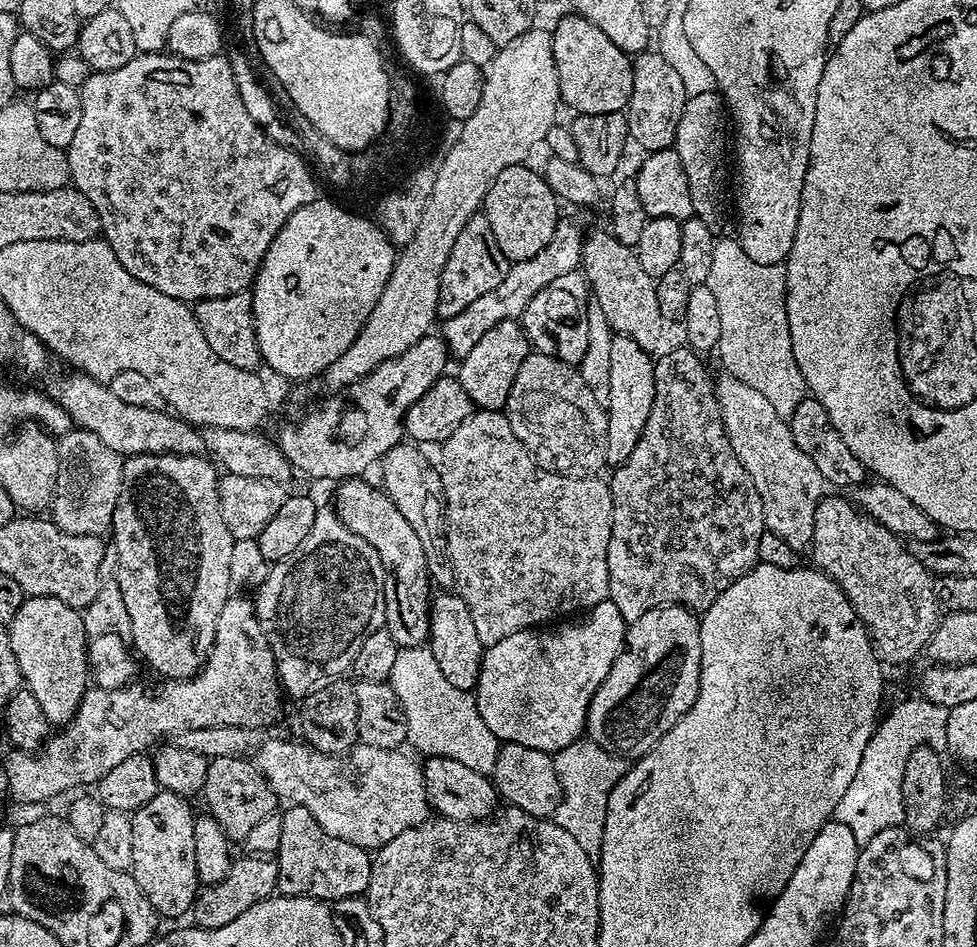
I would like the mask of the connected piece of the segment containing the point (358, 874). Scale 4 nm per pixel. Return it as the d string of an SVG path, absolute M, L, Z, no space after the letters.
M293 804L283 809L282 842L278 842L274 859L278 866L276 892L281 896L309 896L335 902L351 896L363 897L370 886L372 856L369 849L326 834L306 806Z

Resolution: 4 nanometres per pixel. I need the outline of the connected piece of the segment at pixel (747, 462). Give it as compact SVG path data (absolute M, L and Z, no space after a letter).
M722 372L715 379L723 426L731 449L742 462L762 498L762 514L767 531L778 534L796 552L811 549L814 538L814 514L826 495L826 485L818 466L798 450L787 419L758 390L733 375Z

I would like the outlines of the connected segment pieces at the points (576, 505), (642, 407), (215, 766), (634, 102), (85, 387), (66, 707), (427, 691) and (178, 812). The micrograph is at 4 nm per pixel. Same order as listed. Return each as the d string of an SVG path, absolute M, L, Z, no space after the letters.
M473 411L472 416L466 418L466 422L462 422L462 426L458 426L458 430L454 430L454 434L450 434L450 438L446 438L444 443L439 445L438 452L440 452L438 467L440 469L440 477L442 478L442 490L444 491L444 537L446 538L446 550L448 551L448 564L452 568L452 573L454 574L455 591L466 602L466 610L470 610L470 618L474 621L474 631L478 634L478 642L482 642L485 648L489 648L490 646L494 646L494 642L502 642L502 638L510 638L510 634L524 632L527 628L540 628L541 626L551 625L561 618L568 618L573 614L583 613L598 602L608 599L608 547L610 546L610 526L612 525L612 489L605 481L603 484L602 481L596 480L600 478L585 478L580 474L561 474L556 470L547 472L546 469L539 468L539 466L535 464L537 461L534 459L533 453L525 448L524 443L522 443L522 441L514 434L514 430L510 430L510 422L503 411Z
M613 335L610 342L610 394L606 411L606 461L618 466L630 458L642 430L646 430L646 418L650 418L650 406L654 406L654 370L656 365L649 349L638 346L634 338Z
M227 756L209 760L206 770L206 782L202 801L207 815L213 816L222 828L229 842L243 842L246 834L262 822L262 818L277 811L278 801L270 786L264 781L264 775L257 770L255 763L244 756Z
M645 50L632 60L634 86L628 99L626 115L628 134L633 145L644 148L645 153L657 152L675 145L678 121L682 118L682 106L686 106L688 95L682 86L680 75L662 58L658 50Z
M68 374L65 380L60 380L53 390L51 399L70 419L75 421L77 429L98 434L110 450L114 450L125 458L130 456L141 456L142 454L172 454L174 456L199 456L205 451L204 438L201 429L197 425L190 424L186 420L177 418L171 411L158 411L143 409L139 406L130 406L129 403L122 402L121 399L111 392L107 383L93 379L92 376L83 374Z
M30 596L24 605L14 614L14 618L6 625L10 638L10 650L14 650L14 658L18 658L18 670L24 679L23 687L38 698L38 706L42 706L42 714L46 714L49 725L63 726L71 722L84 693L90 687L90 669L88 666L88 641L90 637L84 629L83 615L77 609L58 602L58 598Z
M402 648L387 683L392 685L394 694L398 694L398 702L404 711L407 743L413 744L421 752L421 757L452 758L454 762L462 762L462 766L470 766L470 770L478 770L478 774L491 777L488 764L494 764L492 752L500 752L502 741L490 734L490 726L482 722L475 695L446 682L438 662L434 662L431 648Z
M163 790L132 816L134 826L134 862L131 874L157 917L184 916L192 910L198 895L194 870L194 822L196 816L187 799Z

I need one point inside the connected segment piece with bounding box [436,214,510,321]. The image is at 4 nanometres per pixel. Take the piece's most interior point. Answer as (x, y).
(475, 266)

